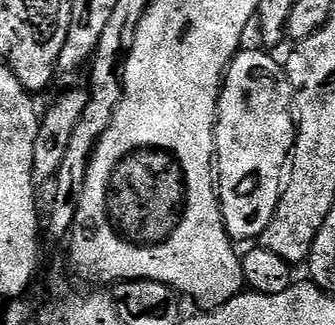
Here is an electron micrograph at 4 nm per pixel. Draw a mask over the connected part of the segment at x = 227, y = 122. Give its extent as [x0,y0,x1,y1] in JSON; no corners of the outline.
[215,49,297,243]

